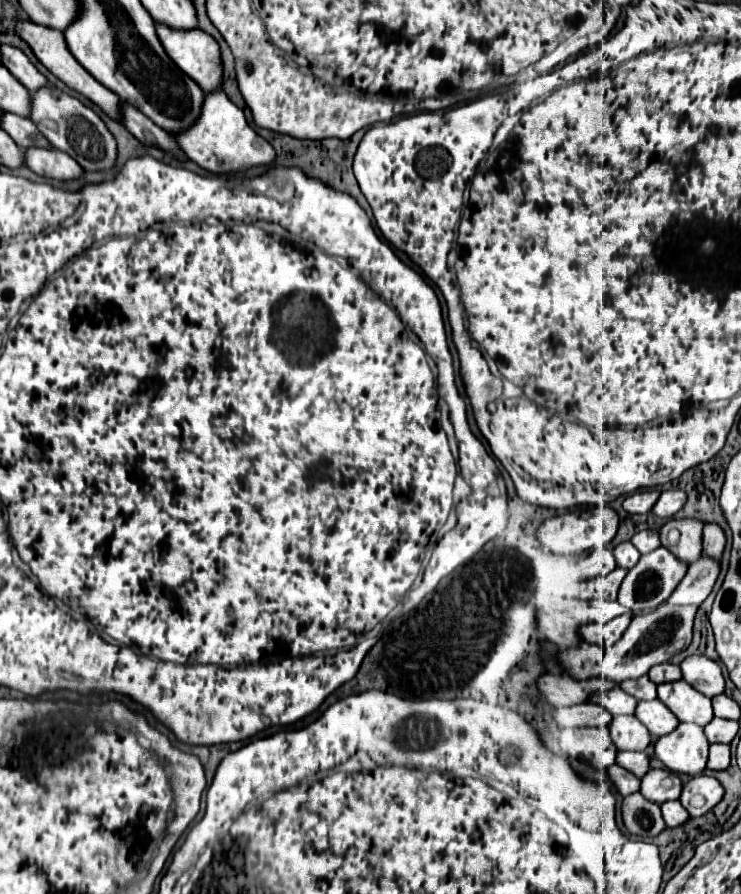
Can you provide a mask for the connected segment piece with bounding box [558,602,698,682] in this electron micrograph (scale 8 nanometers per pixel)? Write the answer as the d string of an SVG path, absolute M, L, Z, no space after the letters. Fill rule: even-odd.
M666 602L666 604L650 610L648 614L634 616L628 630L624 632L624 636L612 648L600 648L596 644L580 642L580 646L576 646L572 650L560 650L558 660L566 668L566 672L578 680L596 678L596 676L604 676L612 682L640 678L652 666L668 662L674 654L686 650L690 646L696 612L698 612L698 606L694 606L694 604L676 606L676 604Z

